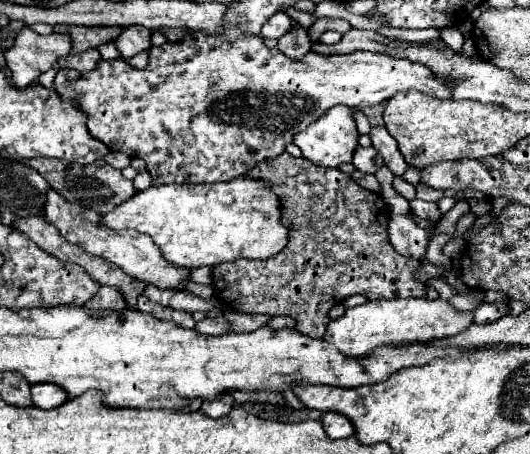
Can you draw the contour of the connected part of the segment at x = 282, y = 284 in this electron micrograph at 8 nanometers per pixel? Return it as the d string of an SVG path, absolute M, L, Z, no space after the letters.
M282 153L282 155L274 157L274 159L268 159L268 161L258 163L254 169L250 169L248 175L250 175L250 177L256 177L256 179L268 179L268 181L272 183L274 193L276 193L276 195L280 197L280 201L282 201L282 217L284 217L284 221L286 221L288 225L292 225L292 237L290 237L288 245L286 245L278 255L274 255L274 257L266 259L266 261L236 259L236 261L220 263L220 265L214 267L214 271L212 271L212 277L214 277L214 283L212 283L212 285L214 285L214 293L216 293L216 299L224 303L226 309L234 309L234 311L240 311L240 313L266 313L266 315L272 315L272 317L274 317L274 315L290 315L290 317L294 317L294 319L298 321L296 329L298 329L300 333L304 333L304 335L308 335L308 337L322 339L322 335L324 335L324 331L326 331L326 325L330 323L328 311L330 311L334 305L342 303L342 301L344 301L346 297L350 297L350 295L360 293L360 295L364 295L364 297L368 297L368 299L424 297L424 289L426 289L426 287L414 279L414 271L418 269L420 261L412 261L412 257L402 257L402 255L398 255L398 253L394 251L394 247L390 245L390 241L388 241L388 231L386 231L386 223L388 223L388 217L390 217L390 209L388 209L388 205L384 203L384 199L382 199L378 193L372 193L372 191L360 187L350 175L342 173L340 169L316 167L316 165L310 165L304 157L298 157L298 159L296 159L296 157L292 157L290 153Z

